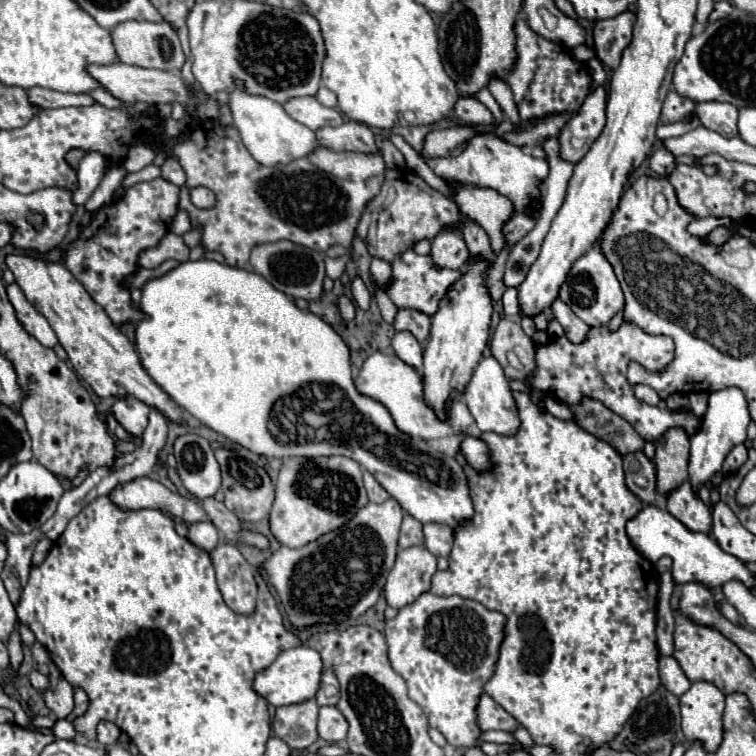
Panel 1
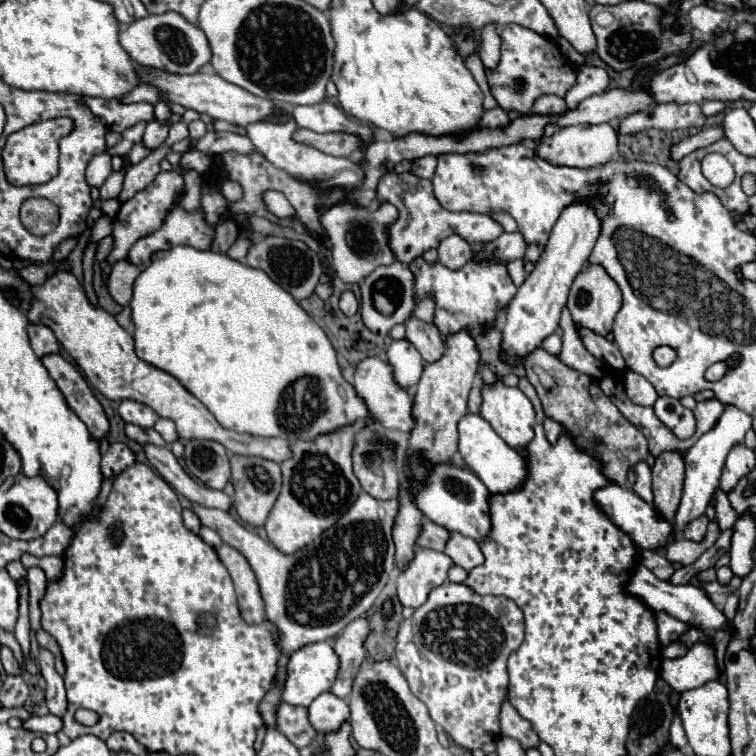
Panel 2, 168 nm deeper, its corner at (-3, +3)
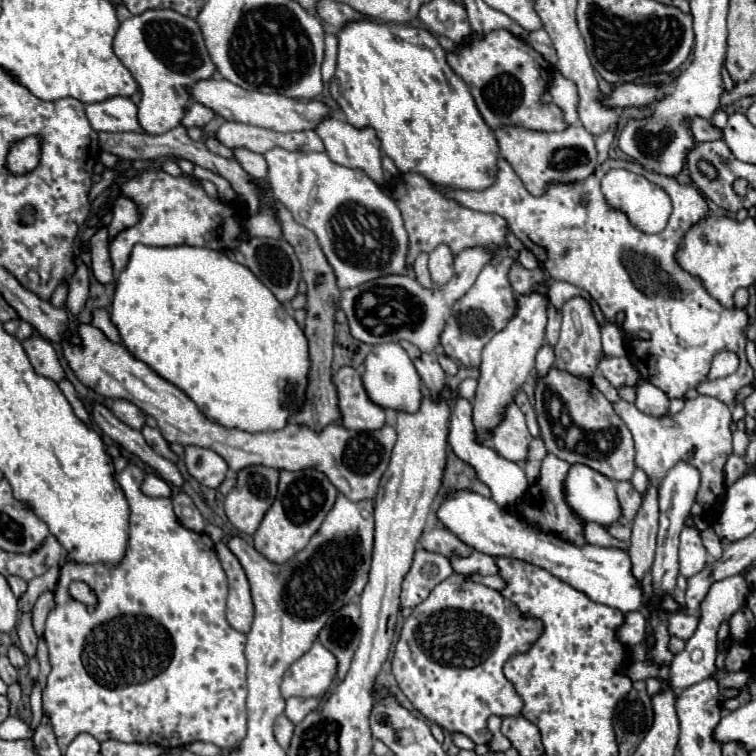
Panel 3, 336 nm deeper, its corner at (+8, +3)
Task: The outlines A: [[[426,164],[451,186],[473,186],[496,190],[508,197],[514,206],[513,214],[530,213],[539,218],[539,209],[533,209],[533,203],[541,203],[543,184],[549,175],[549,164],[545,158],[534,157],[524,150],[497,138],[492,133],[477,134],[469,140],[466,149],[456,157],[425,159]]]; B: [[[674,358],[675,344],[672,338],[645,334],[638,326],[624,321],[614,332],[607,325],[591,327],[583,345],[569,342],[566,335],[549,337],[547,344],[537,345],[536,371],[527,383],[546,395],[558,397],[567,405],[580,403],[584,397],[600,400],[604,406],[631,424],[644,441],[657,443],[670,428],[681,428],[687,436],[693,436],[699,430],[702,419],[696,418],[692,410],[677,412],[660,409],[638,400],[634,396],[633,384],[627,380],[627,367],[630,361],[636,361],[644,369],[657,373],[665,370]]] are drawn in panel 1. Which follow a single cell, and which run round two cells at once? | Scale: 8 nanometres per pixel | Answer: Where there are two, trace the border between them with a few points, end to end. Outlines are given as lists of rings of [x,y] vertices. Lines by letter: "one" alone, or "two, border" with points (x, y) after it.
A: one
B: one

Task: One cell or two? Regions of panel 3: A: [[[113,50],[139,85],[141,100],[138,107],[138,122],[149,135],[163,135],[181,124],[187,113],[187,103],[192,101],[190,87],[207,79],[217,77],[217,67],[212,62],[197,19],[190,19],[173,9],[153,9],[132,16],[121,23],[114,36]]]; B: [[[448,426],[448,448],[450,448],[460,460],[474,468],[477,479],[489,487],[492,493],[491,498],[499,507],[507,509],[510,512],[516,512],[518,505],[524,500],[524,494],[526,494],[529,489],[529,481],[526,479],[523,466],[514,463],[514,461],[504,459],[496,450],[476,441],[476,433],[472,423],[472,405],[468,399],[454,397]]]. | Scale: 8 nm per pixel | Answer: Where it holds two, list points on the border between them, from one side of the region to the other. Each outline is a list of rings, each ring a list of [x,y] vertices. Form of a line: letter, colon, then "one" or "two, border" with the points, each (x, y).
A: one
B: one

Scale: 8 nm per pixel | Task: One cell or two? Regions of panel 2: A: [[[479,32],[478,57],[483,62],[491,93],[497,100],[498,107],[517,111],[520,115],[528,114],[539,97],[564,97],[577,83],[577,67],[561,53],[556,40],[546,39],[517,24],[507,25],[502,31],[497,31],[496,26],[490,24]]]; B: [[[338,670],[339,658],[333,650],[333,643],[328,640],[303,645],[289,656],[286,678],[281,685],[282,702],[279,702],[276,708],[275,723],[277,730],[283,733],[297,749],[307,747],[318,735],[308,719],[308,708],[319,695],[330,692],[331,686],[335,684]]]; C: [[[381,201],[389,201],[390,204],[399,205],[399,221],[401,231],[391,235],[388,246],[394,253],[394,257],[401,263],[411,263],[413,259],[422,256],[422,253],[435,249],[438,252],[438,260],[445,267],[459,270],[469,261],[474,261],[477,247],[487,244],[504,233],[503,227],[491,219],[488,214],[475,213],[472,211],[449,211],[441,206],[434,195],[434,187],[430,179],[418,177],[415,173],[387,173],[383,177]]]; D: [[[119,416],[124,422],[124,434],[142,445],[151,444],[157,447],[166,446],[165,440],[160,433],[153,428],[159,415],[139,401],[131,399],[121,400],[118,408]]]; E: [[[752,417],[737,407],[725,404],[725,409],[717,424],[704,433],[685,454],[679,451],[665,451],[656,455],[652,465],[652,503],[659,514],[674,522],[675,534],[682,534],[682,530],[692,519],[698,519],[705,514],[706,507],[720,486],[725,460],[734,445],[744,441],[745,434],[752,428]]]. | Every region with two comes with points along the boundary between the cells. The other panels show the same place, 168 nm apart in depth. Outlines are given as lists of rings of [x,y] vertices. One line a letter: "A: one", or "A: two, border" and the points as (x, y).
A: two, border (499, 31), (499, 62), (495, 67), (486, 70)
B: two, border (282, 702), (301, 705), (307, 708)
C: two, border (474, 246), (462, 236), (453, 233), (449, 234), (434, 248)
D: two, border (124, 424), (129, 422), (152, 428)
E: two, border (684, 454), (682, 456), (685, 469), (682, 494), (678, 509), (674, 514), (674, 521)

